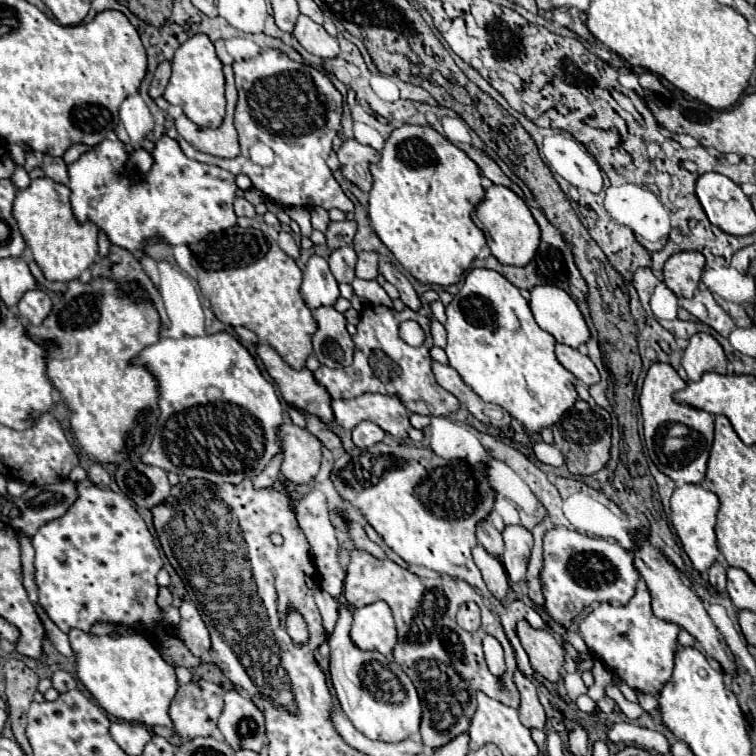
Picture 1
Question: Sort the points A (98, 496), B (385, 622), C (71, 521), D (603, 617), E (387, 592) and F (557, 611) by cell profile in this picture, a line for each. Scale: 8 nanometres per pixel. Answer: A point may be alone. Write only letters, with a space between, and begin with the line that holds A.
A C
B
D
E
F

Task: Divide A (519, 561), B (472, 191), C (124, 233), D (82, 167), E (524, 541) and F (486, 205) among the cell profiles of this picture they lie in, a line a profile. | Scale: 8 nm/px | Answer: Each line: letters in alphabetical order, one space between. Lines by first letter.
A E
B
C D
F

